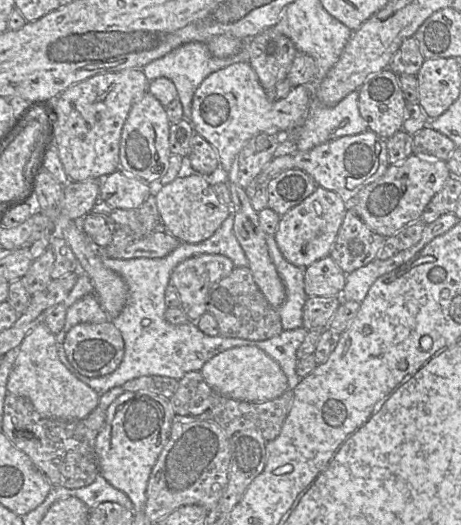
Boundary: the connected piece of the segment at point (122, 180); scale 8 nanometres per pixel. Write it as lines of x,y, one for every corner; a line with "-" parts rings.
121,169
100,180
99,200
120,209
138,209
150,194
148,183

